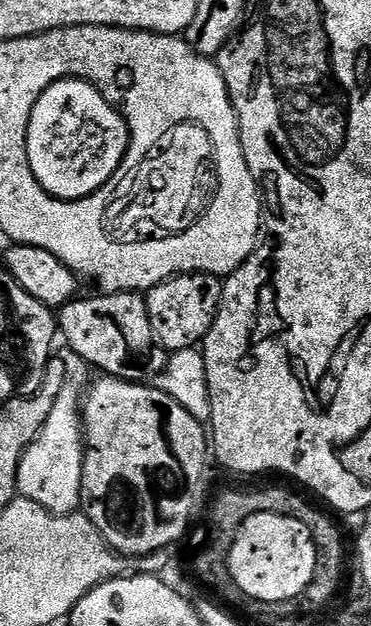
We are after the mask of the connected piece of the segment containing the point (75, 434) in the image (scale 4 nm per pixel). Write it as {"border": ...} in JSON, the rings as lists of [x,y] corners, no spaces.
{"border":[[[64,349],[61,357],[67,365],[67,383],[61,388],[61,396],[57,396],[53,404],[53,412],[49,412],[49,420],[45,420],[45,428],[41,428],[41,432],[21,460],[17,484],[18,493],[22,497],[41,504],[41,508],[45,508],[49,513],[74,514],[80,509],[79,493],[85,449],[81,391],[88,385],[89,367],[81,360],[81,356],[77,356],[72,350]]]}

